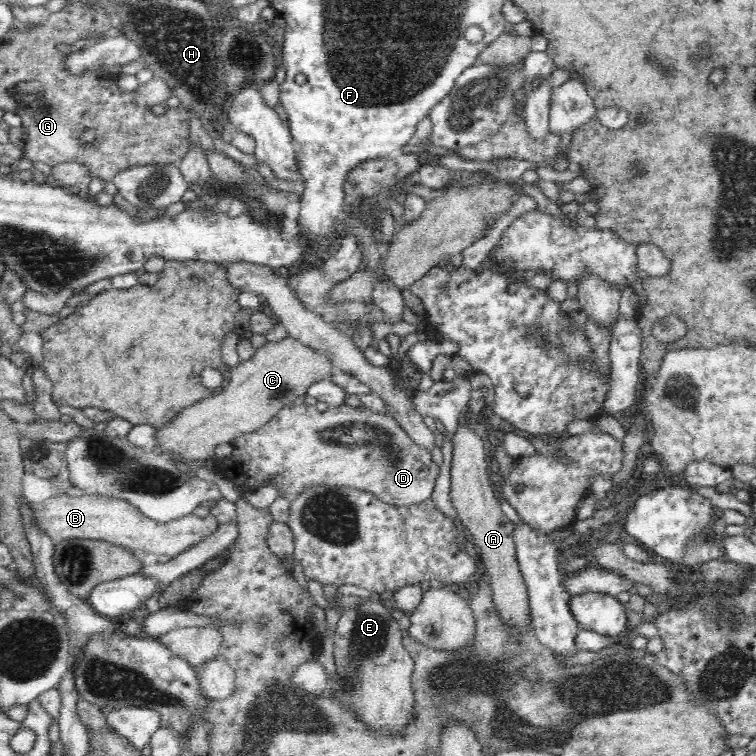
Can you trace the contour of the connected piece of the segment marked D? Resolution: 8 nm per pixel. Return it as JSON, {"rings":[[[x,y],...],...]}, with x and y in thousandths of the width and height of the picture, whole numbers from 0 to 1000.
{"rings":[[[399,533],[394,537],[377,537],[372,544],[368,544],[352,561],[339,566],[333,571],[313,577],[307,585],[307,619],[304,619],[304,630],[299,630],[302,636],[308,638],[315,643],[319,652],[331,651],[347,643],[361,643],[368,648],[368,656],[380,659],[385,664],[407,644],[415,642],[439,642],[444,644],[471,644],[474,648],[484,649],[492,655],[497,655],[503,663],[513,665],[513,668],[534,669],[544,668],[545,665],[561,664],[565,659],[571,656],[574,648],[574,639],[582,626],[579,616],[571,610],[571,603],[566,594],[561,594],[550,585],[545,583],[542,575],[526,561],[521,552],[511,550],[508,548],[493,545],[489,540],[484,538],[480,533],[478,537],[463,537],[452,534],[440,540],[434,540],[427,545],[418,541],[418,536],[405,536]]]}

